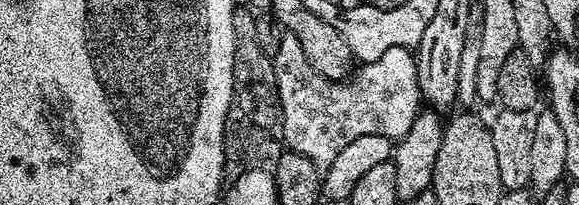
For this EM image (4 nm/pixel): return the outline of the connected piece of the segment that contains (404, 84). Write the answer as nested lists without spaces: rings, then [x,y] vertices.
[[[284,32],[272,67],[284,117],[283,145],[321,168],[334,164],[338,152],[358,136],[386,136],[393,140],[406,136],[422,104],[416,83],[416,55],[406,46],[390,48],[378,60],[363,63],[347,80],[332,82],[310,68],[306,56],[302,56],[302,44]]]

